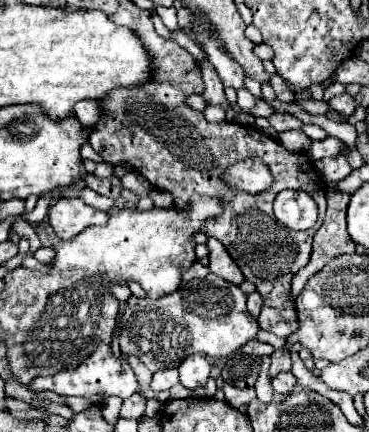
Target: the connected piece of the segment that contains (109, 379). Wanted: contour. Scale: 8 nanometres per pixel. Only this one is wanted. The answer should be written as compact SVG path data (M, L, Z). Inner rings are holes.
M99 344L99 348L91 354L91 358L87 358L81 366L77 366L75 370L65 370L65 372L57 372L51 378L35 378L29 386L33 392L41 392L41 390L53 390L57 394L63 396L83 396L89 398L91 402L99 402L101 398L97 398L97 394L103 396L119 396L119 398L129 398L131 394L137 392L137 380L135 374L131 370L129 364L121 364L109 346Z

